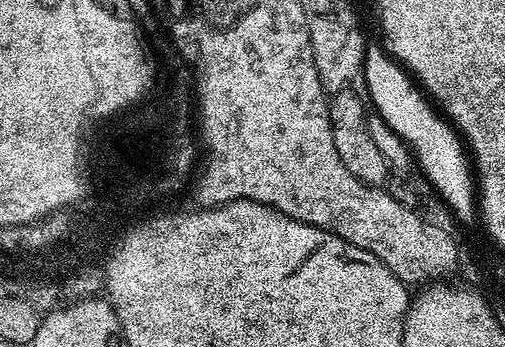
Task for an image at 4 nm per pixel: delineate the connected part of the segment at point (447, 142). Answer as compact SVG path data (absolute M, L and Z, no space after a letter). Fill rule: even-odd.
M370 45L366 49L363 67L363 79L369 89L367 98L372 109L401 137L416 165L417 162L421 165L426 180L441 193L442 200L453 209L454 216L469 218L473 214L474 217L479 206L475 197L475 174L462 139L456 129L434 109L430 99L415 85L414 79L378 46Z

